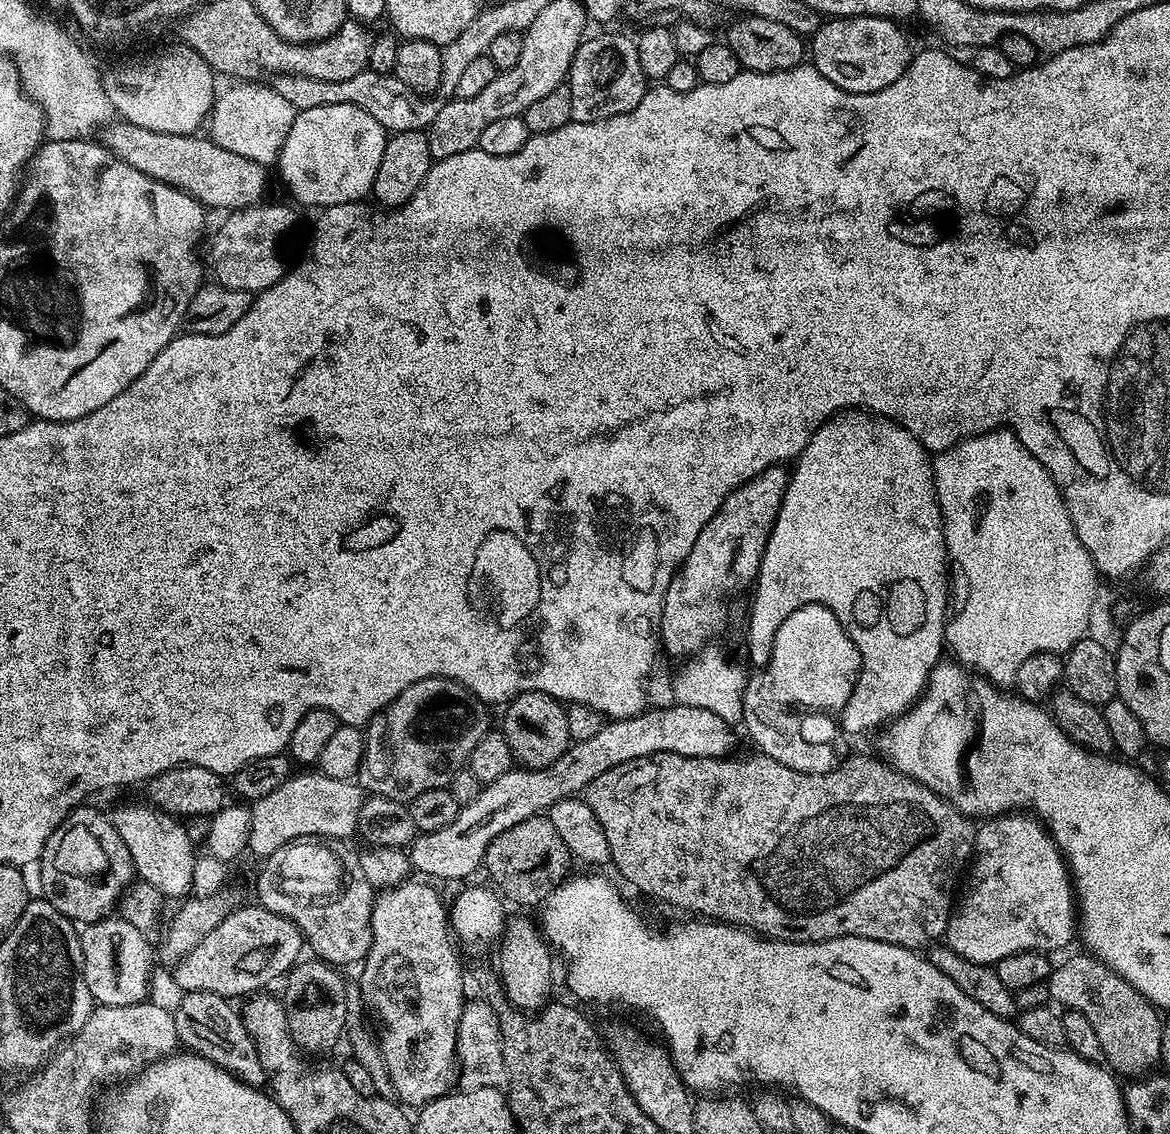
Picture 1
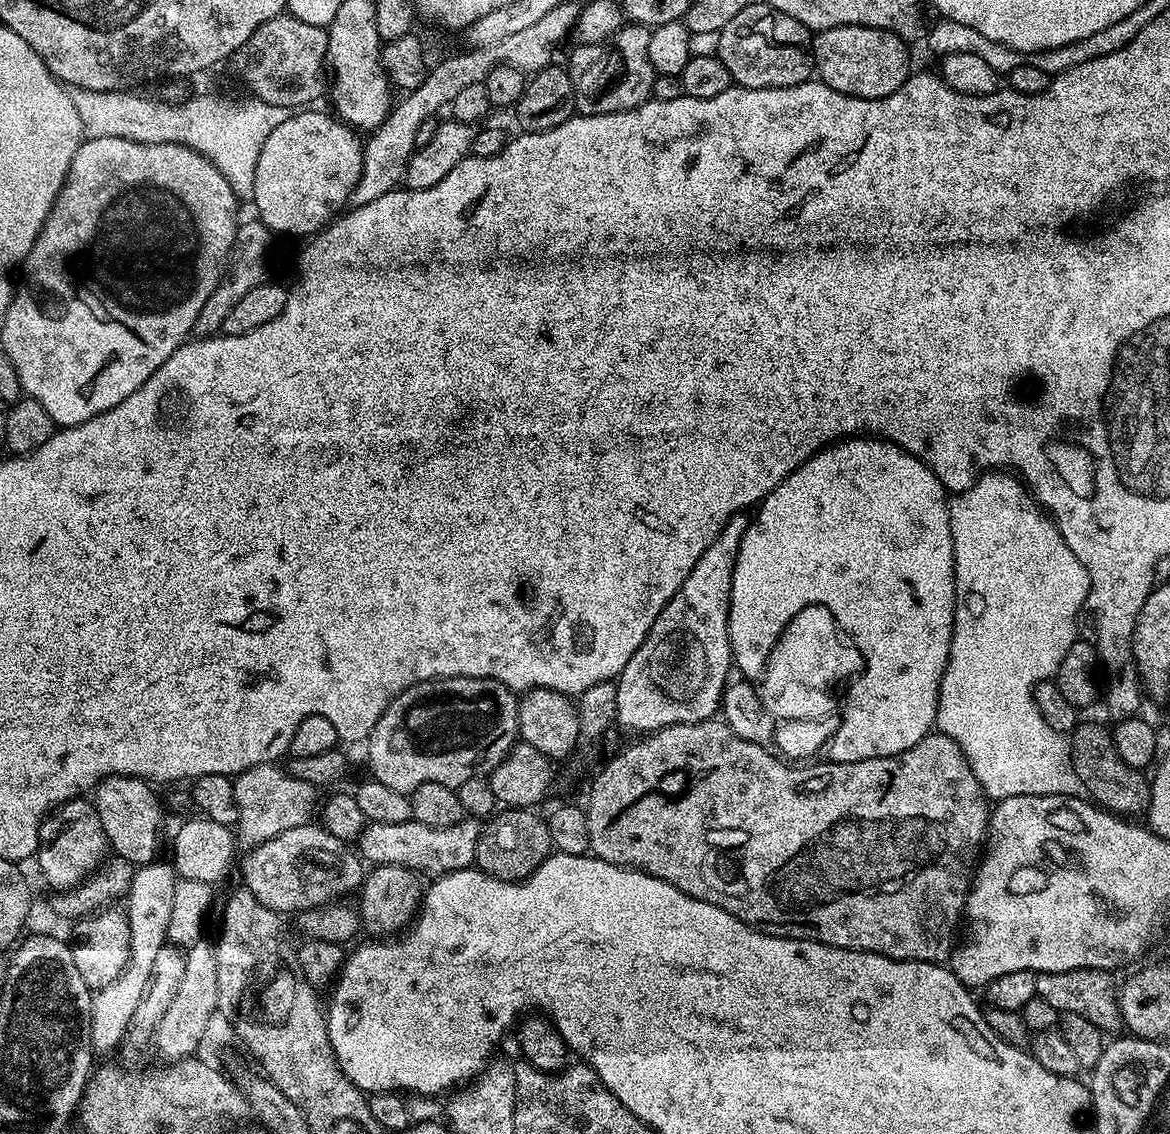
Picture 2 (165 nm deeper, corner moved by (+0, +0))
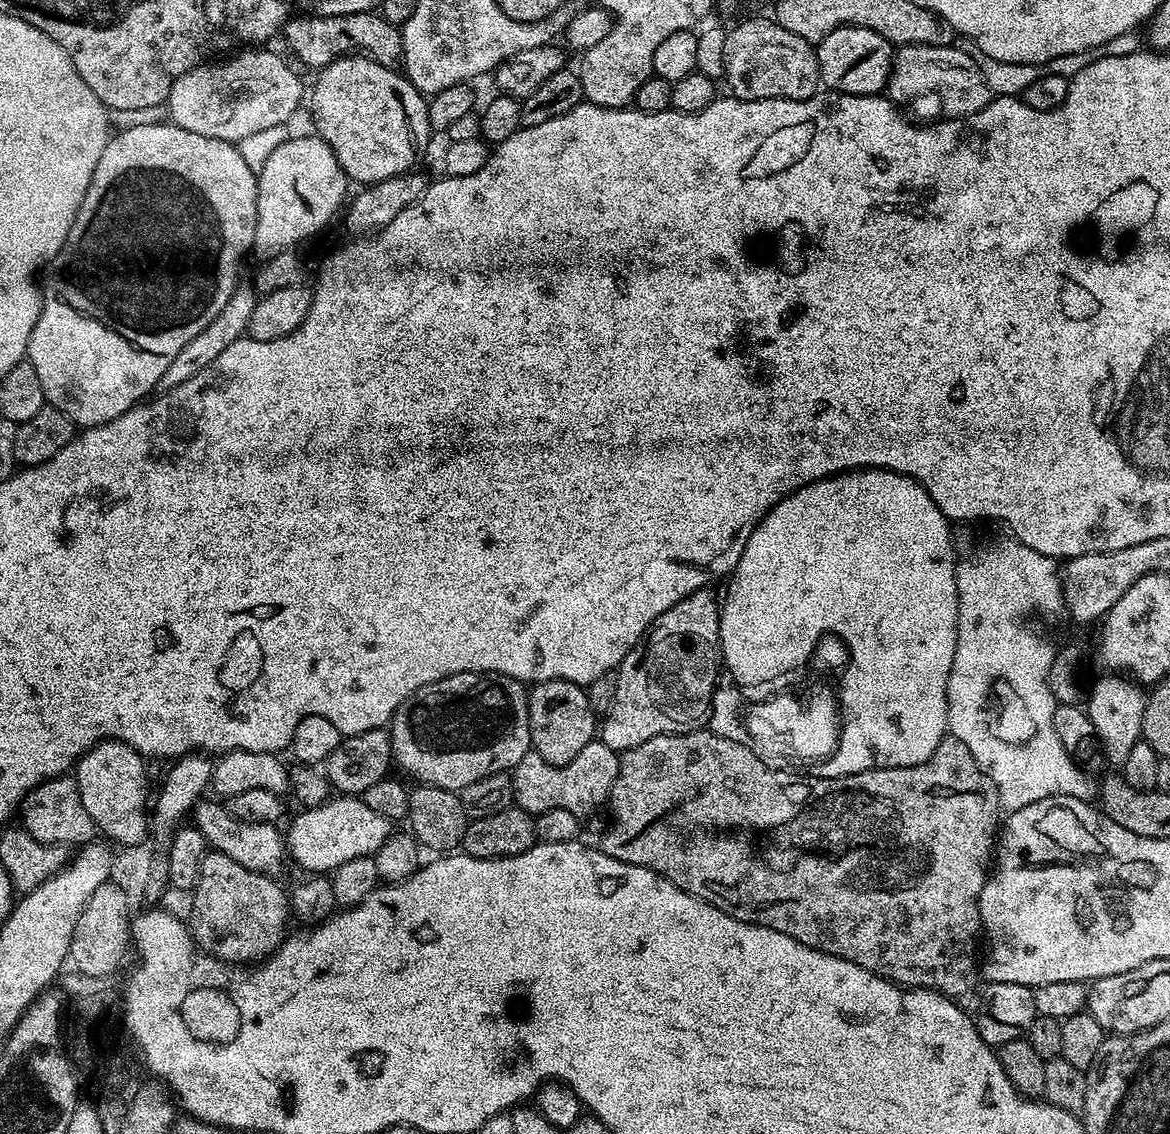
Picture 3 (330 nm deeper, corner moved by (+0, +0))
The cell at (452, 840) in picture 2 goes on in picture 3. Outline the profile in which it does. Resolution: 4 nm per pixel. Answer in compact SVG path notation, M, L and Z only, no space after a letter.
M347 794L330 798L316 808L304 808L301 813L293 818L288 832L286 828L286 852L308 874L328 874L354 858L375 857L376 851L394 832L390 821L382 818L382 814L374 814L363 798Z

